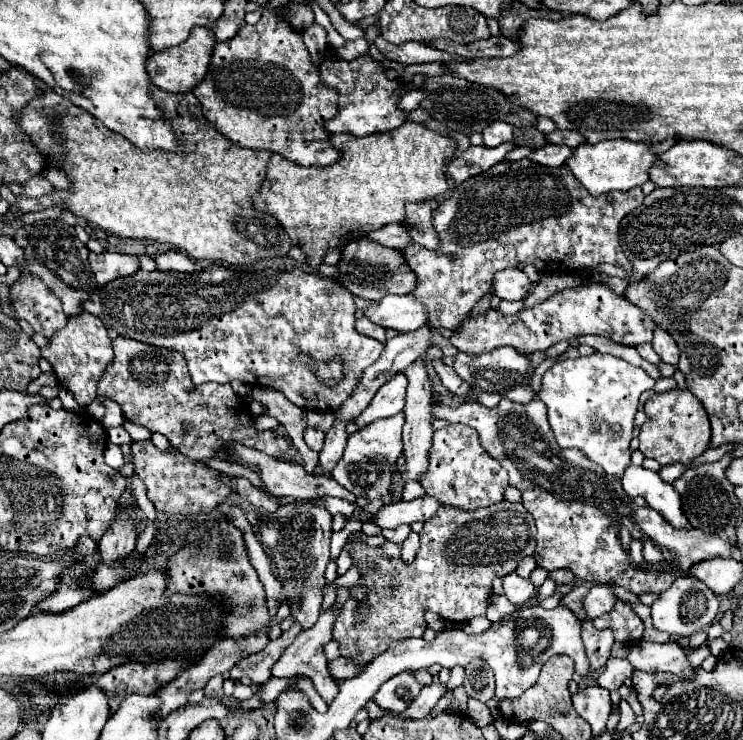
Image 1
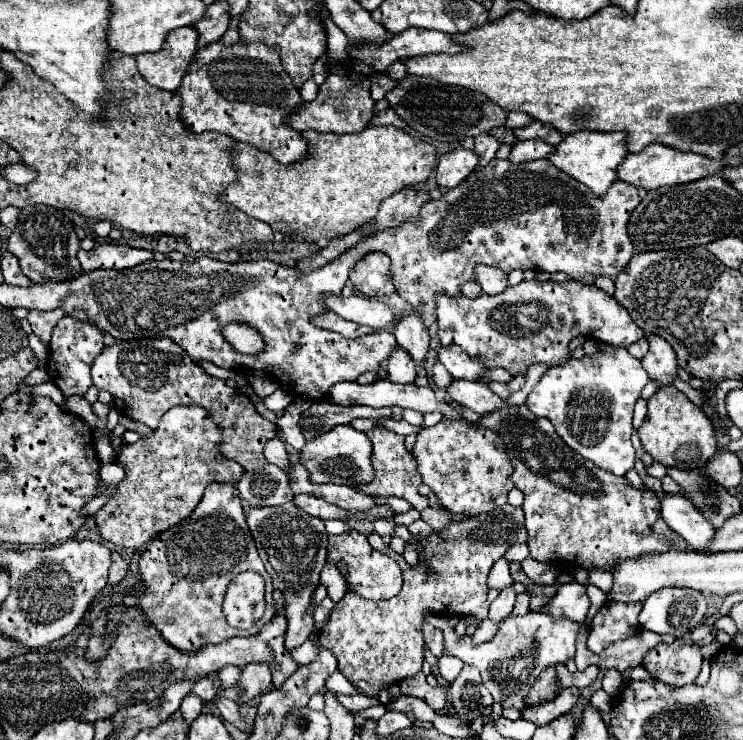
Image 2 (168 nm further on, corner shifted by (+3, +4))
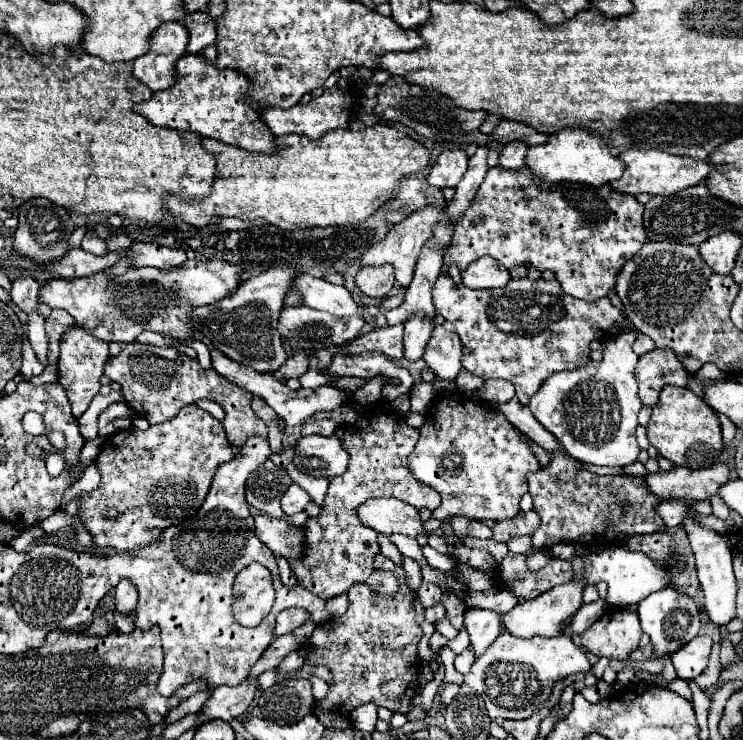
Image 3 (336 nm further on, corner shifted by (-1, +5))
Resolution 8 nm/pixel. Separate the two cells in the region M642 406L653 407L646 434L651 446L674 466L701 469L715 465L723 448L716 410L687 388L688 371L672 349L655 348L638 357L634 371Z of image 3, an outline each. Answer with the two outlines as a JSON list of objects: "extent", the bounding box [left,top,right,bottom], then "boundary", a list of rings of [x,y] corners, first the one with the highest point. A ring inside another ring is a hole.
[{"extent":[634,348,688,407],"boundary":[[[655,348],[638,357],[634,371],[642,406],[655,407],[664,386],[687,387],[688,371],[672,349]]]},{"extent":[646,385,723,469],"boundary":[[[672,385],[663,387],[652,409],[646,434],[659,455],[678,467],[701,469],[715,465],[723,448],[722,429],[716,410],[689,388]]]}]

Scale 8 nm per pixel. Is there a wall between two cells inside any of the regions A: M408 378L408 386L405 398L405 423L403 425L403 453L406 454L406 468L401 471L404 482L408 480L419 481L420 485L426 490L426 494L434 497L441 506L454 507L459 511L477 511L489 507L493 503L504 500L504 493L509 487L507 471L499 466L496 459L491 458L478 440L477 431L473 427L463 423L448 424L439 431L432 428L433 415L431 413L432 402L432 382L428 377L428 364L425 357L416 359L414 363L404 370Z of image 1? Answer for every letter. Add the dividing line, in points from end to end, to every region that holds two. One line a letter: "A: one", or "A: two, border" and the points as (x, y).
A: two, border (434, 431), (428, 449), (426, 467), (419, 480)

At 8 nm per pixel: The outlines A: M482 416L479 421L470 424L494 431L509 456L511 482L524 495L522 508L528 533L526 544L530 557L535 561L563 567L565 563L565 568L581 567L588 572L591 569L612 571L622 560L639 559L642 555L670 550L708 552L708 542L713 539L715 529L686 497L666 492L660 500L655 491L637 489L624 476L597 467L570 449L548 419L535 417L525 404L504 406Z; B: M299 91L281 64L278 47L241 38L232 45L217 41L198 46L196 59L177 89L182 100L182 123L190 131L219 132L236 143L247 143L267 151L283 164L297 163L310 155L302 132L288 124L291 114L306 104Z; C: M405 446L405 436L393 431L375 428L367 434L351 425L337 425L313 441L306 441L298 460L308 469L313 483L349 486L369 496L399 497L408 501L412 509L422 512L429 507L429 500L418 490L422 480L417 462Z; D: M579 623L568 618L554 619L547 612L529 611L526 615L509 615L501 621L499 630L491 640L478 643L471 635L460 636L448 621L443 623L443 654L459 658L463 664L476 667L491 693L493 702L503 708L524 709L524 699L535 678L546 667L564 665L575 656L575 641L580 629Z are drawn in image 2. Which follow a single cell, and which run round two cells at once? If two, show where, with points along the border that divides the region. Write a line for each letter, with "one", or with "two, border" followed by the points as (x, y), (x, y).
A: two, border (660, 500), (659, 511), (662, 520), (692, 549)
B: one
C: two, border (368, 434), (371, 442), (370, 463), (374, 470), (374, 477), (366, 484), (357, 488)
D: one

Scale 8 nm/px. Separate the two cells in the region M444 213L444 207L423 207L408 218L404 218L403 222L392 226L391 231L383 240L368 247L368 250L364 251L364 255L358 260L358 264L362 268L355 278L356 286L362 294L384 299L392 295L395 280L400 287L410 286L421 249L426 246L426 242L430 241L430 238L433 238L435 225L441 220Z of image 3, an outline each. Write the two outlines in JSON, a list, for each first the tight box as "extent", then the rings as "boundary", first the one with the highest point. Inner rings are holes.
[{"extent":[358,206,444,287],"boundary":[[[427,206],[415,211],[408,218],[404,218],[403,222],[392,226],[387,237],[368,247],[368,250],[364,251],[364,255],[358,260],[358,264],[361,267],[390,264],[393,266],[394,278],[400,287],[410,286],[421,249],[426,246],[426,242],[430,241],[430,238],[433,238],[435,225],[441,220],[444,213],[444,207],[435,206]]]},{"extent":[355,264,395,299],"boundary":[[[385,264],[362,267],[356,275],[355,283],[362,294],[384,299],[392,295],[395,280],[393,266]]]}]

